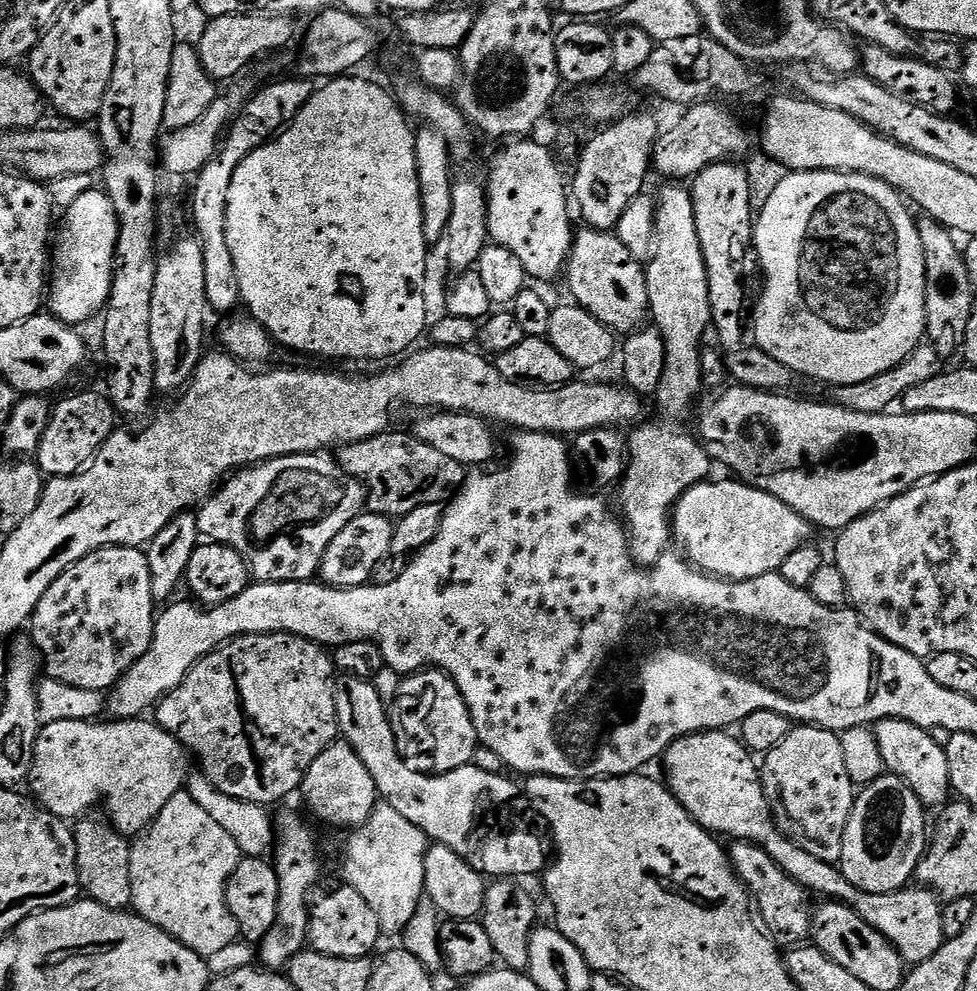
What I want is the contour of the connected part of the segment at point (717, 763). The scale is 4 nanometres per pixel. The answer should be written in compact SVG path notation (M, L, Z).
M709 730L684 736L681 740L675 740L662 757L664 768L668 771L668 777L666 777L668 789L676 795L678 802L692 815L692 819L697 820L705 830L713 834L719 834L721 837L733 836L731 838L733 841L751 842L763 846L772 855L772 859L780 865L780 869L790 878L797 880L809 893L821 892L829 901L843 902L853 908L867 924L874 926L874 930L878 930L878 934L882 934L896 947L905 965L915 966L926 962L926 958L930 958L930 954L937 952L946 939L942 930L944 909L940 897L927 886L921 886L921 888L909 886L890 894L863 892L845 878L836 864L827 864L822 858L810 854L805 848L801 848L795 839L784 840L775 818L772 817L768 796L764 793L766 784L762 779L761 769L758 767L757 761L756 764L752 761L755 760L753 753L749 752L735 735L732 737L727 736L728 734L724 730Z

